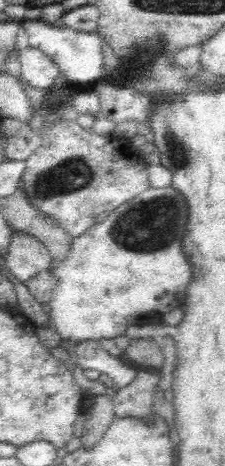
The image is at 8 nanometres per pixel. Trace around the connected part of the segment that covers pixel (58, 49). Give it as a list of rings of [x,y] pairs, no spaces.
[[[41,19],[20,22],[21,29],[28,34],[29,45],[43,51],[66,75],[69,83],[91,83],[103,74],[102,51],[100,50],[100,35],[95,32],[84,32],[70,27],[54,26],[54,23],[45,23]]]

